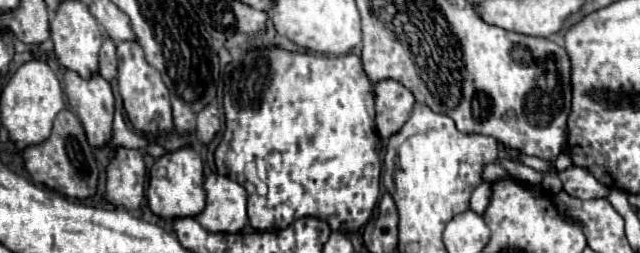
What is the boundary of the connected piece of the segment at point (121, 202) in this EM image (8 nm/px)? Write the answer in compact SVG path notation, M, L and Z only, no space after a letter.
M126 148L116 150L108 164L106 200L126 210L138 210L144 198L144 180L146 168L142 154Z

